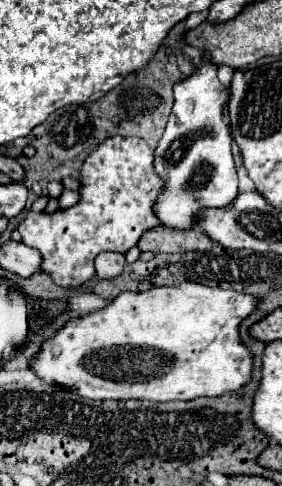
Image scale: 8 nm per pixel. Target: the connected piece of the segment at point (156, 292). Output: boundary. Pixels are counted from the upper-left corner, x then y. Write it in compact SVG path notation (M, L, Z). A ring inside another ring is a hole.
M183 283L179 287L153 287L149 291L125 291L121 293L117 299L113 299L105 309L89 313L81 319L69 321L63 329L57 331L57 335L53 339L47 339L41 347L41 351L37 353L37 357L31 361L31 369L47 383L55 383L61 387L67 387L87 399L93 401L101 401L101 399L147 399L147 401L189 401L189 399L197 399L197 397L221 397L223 393L233 393L239 391L243 385L247 385L251 381L251 371L253 371L253 353L249 347L245 347L241 343L241 333L239 333L239 325L243 323L243 319L247 319L257 305L261 303L261 299L253 297L253 295L245 295L245 293L237 293L233 289L213 289L201 283Z

